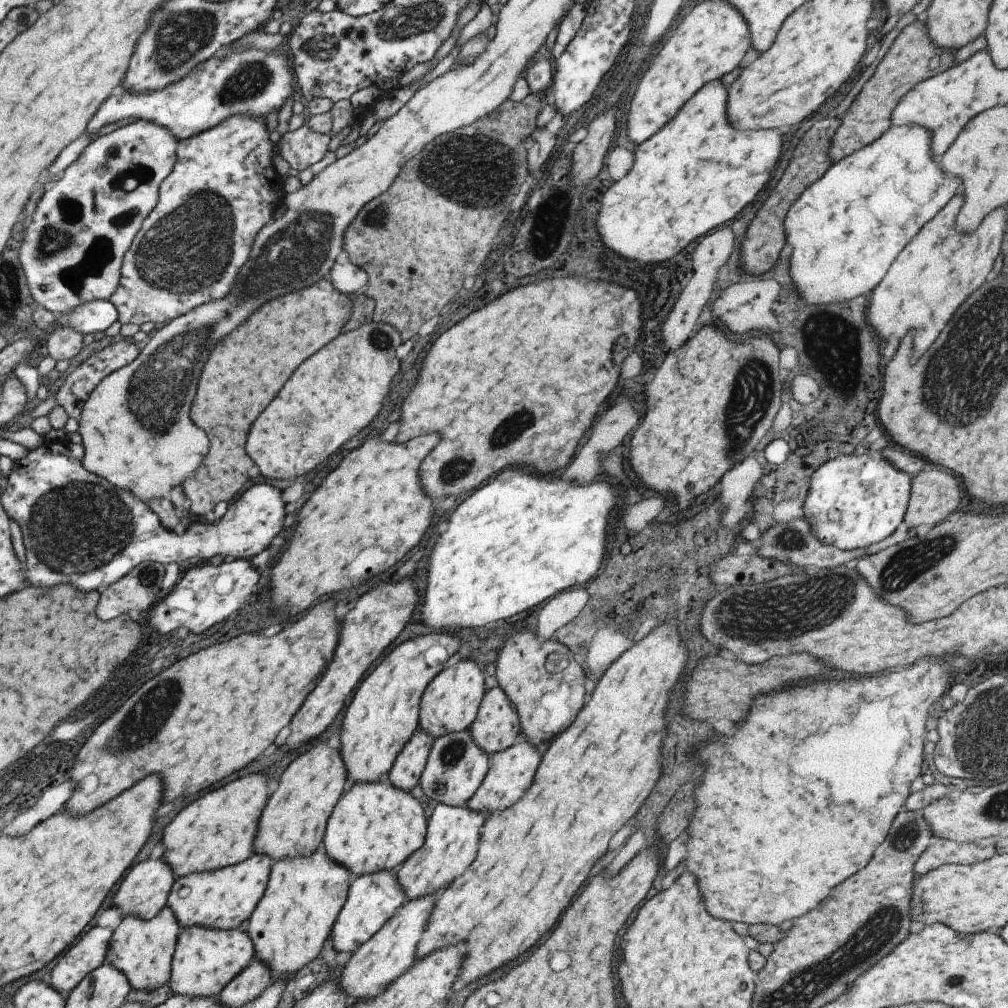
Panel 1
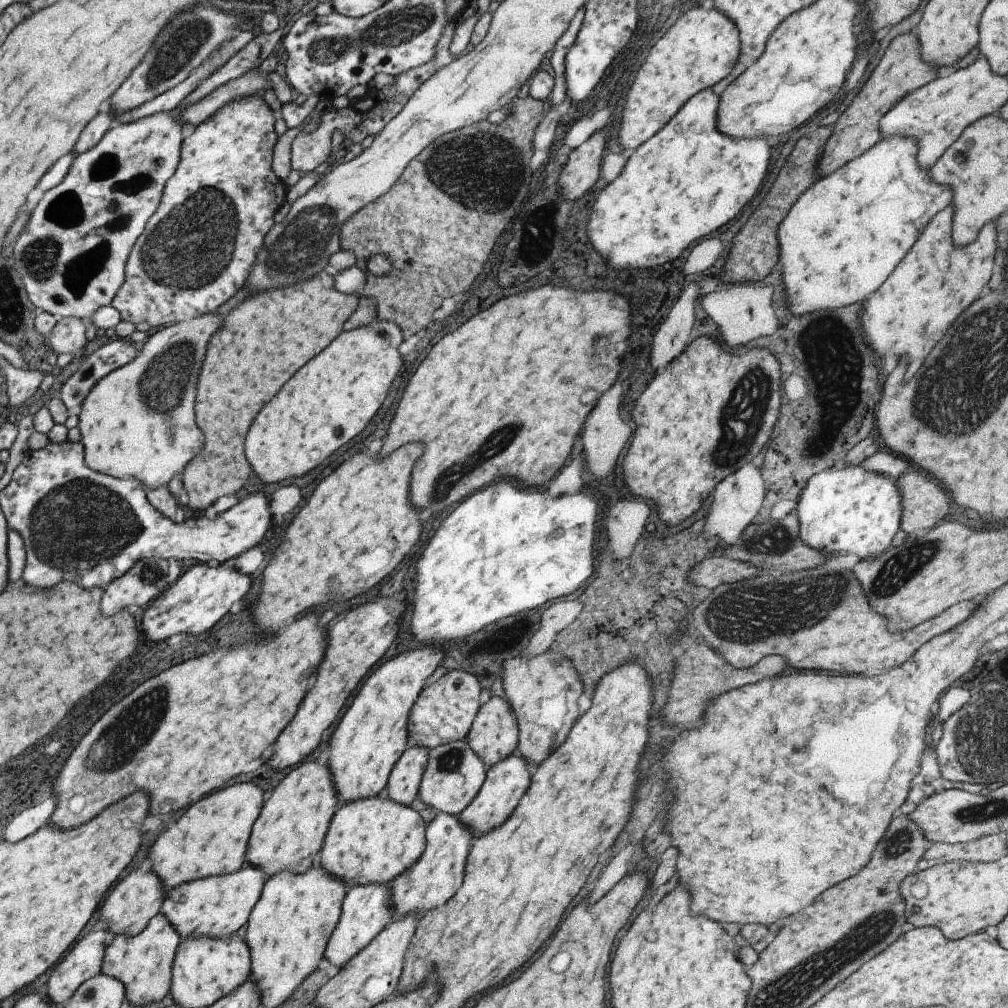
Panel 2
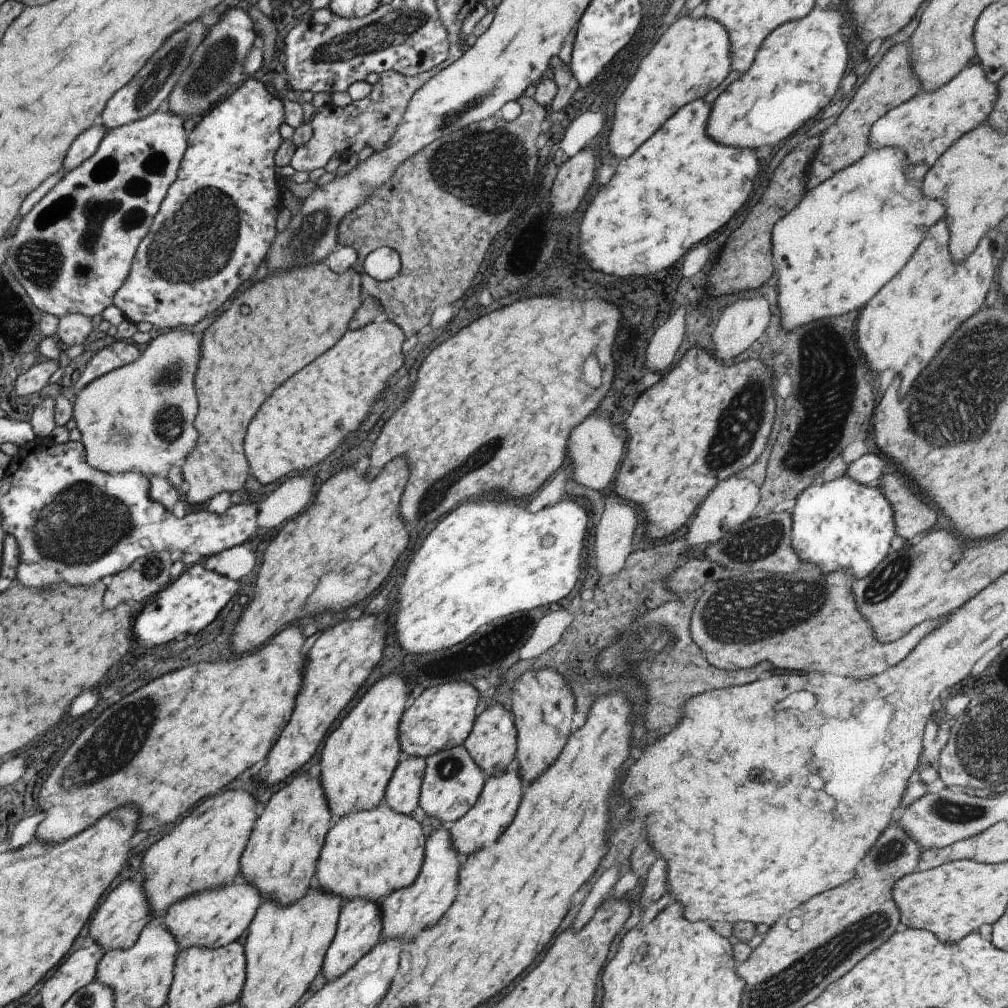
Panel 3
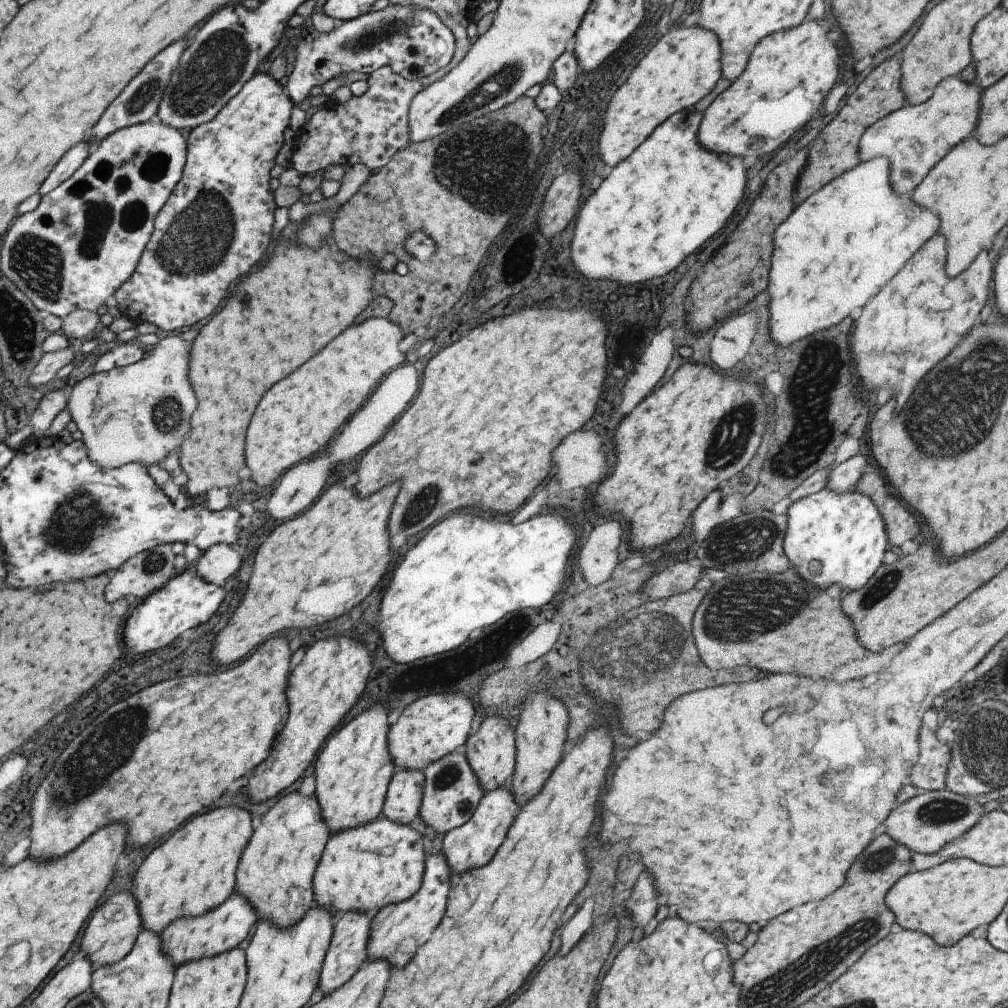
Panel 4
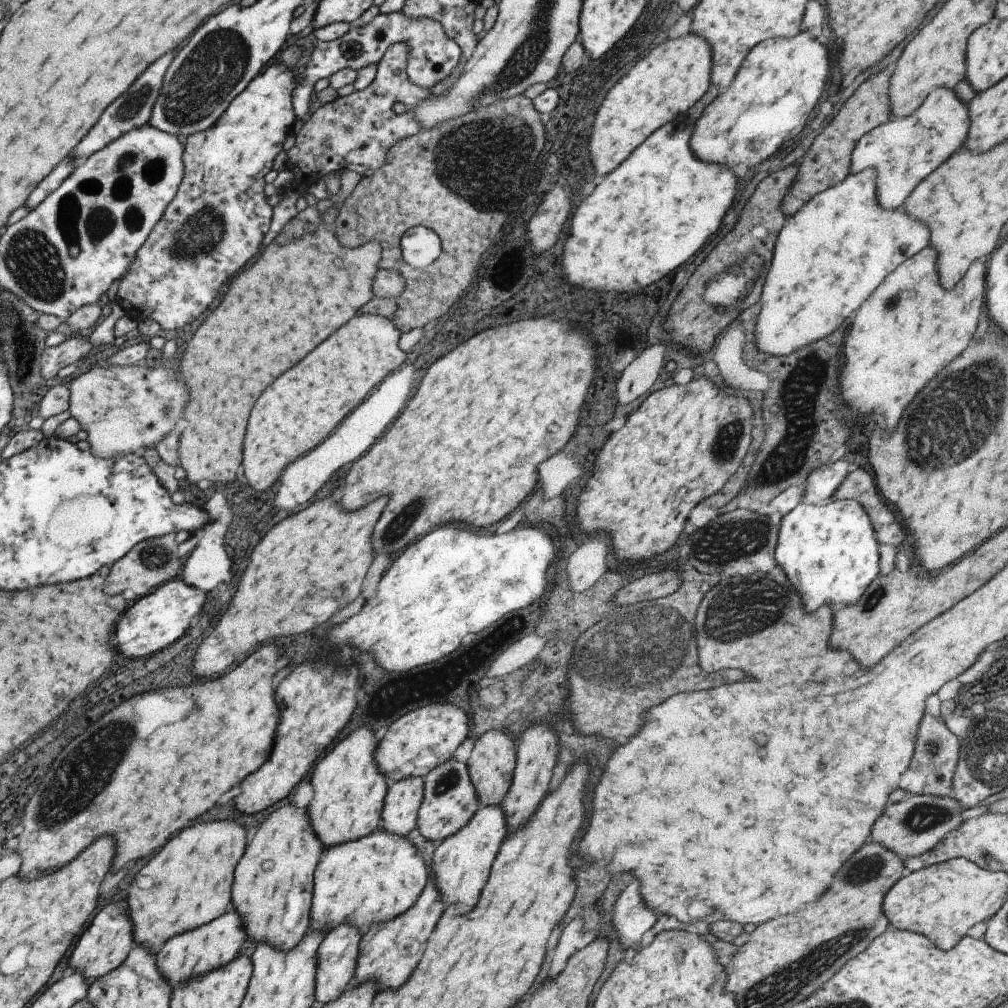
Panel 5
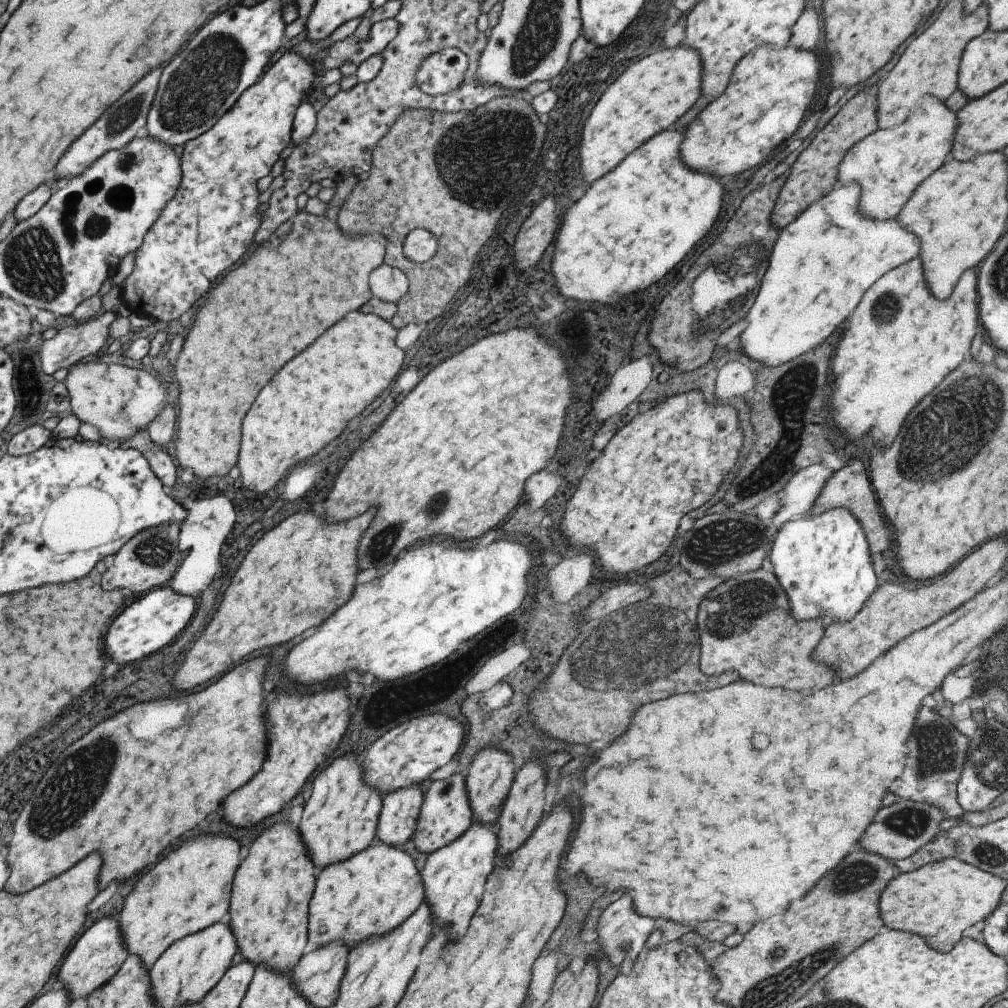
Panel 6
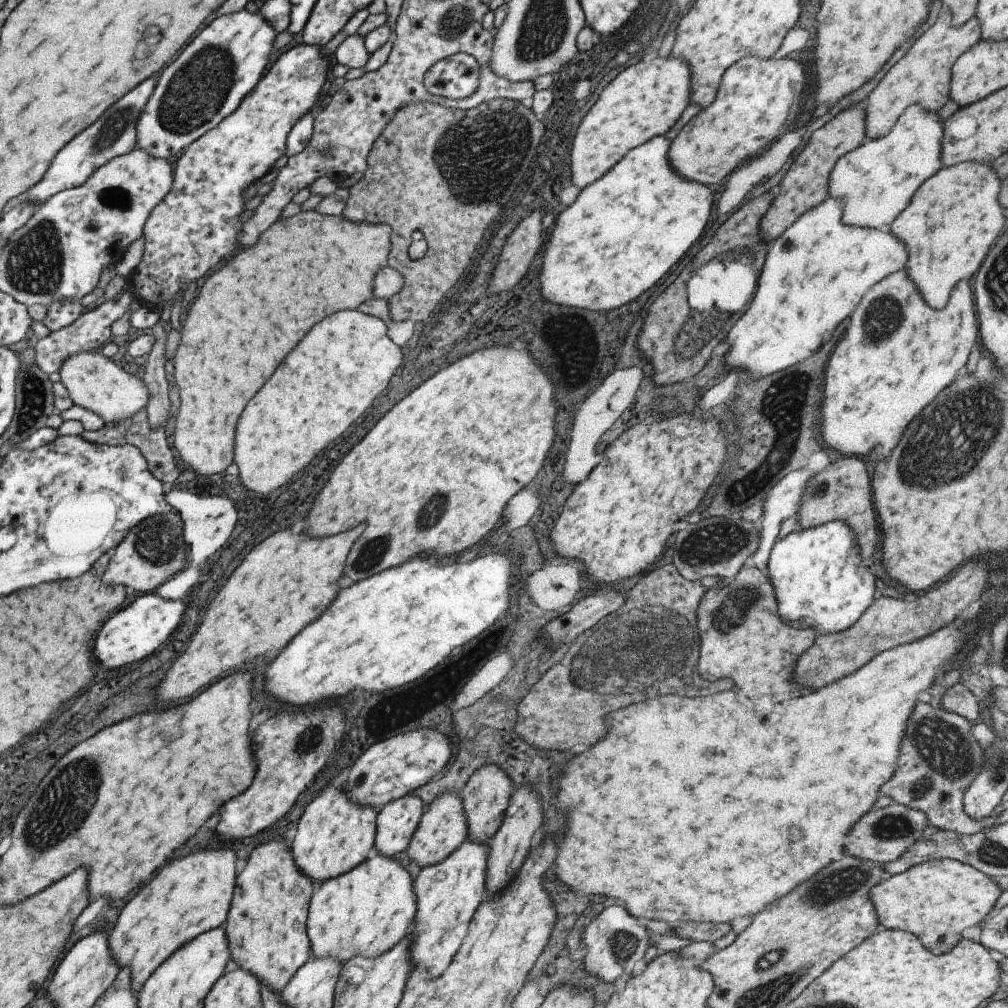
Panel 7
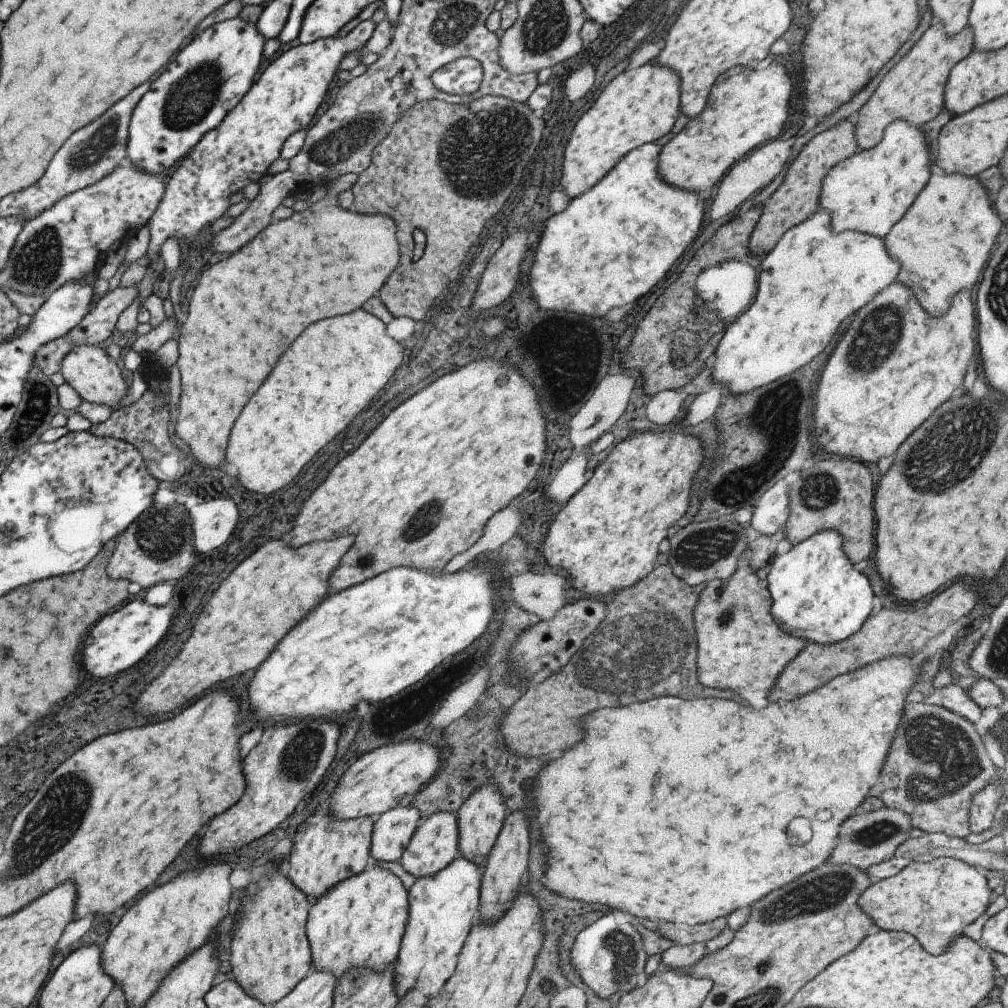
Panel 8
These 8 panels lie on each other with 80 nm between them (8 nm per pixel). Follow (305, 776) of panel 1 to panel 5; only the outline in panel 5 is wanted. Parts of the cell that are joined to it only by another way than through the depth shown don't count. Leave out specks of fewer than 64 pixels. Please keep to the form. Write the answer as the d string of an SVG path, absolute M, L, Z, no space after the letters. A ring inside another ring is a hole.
M285 804L260 824L237 862L231 886L231 906L241 918L246 940L265 942L283 952L301 942L310 924L313 872L323 850L321 840L311 830L306 807Z

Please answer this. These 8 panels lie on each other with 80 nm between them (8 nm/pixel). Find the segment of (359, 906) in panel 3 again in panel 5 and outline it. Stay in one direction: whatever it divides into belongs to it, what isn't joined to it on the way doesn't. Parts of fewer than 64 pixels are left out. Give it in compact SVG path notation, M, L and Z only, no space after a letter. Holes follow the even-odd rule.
M347 922L333 926L333 930L325 935L317 948L317 970L315 970L314 1000L327 1004L333 1002L343 990L351 984L357 954L359 954L359 940L363 931L357 926L351 926Z

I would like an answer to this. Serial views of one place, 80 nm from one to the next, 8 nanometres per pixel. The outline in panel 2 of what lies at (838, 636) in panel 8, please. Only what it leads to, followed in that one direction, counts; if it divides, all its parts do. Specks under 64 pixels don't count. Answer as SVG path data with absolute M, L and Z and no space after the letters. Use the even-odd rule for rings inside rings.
M838 462L808 479L801 495L795 500L796 506L793 510L798 520L798 537L804 545L826 557L853 554L859 561L872 561L886 551L893 534L900 529L900 493L895 479L870 473L862 469L860 464L849 468L847 465L845 463L845 466L841 466Z

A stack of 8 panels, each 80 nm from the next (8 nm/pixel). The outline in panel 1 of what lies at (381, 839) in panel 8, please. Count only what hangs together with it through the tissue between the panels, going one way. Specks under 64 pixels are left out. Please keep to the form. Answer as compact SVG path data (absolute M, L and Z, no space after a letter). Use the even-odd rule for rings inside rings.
M413 731L388 770L387 778L393 787L410 794L410 790L418 784L433 741L424 732Z

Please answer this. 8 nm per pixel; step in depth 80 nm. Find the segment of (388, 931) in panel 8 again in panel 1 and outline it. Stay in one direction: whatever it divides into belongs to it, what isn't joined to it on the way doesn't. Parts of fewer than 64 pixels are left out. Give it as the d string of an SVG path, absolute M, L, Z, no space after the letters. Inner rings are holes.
M380 781L353 783L327 819L322 836L325 856L346 868L352 878L395 870L424 843L426 821L421 805L409 792Z

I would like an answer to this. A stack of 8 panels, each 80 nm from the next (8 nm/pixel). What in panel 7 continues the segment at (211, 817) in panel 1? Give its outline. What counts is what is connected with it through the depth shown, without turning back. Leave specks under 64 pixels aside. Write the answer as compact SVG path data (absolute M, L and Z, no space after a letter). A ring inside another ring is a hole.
M229 848L197 852L187 858L173 860L169 866L161 868L161 872L153 878L153 884L141 888L141 892L125 904L125 910L119 915L109 940L111 954L117 964L132 973L133 992L139 993L145 980L177 948L205 930L223 924L235 886L233 878L235 856Z

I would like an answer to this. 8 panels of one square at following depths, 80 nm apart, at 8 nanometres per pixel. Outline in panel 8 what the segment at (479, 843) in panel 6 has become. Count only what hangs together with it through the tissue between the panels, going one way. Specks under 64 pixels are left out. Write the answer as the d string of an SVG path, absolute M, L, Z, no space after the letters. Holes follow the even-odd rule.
M457 857L452 860L444 869L435 873L432 877L421 877L414 880L411 888L408 890L408 915L403 934L401 935L399 952L392 966L392 975L394 982L394 991L398 1000L407 994L415 984L421 986L421 994L425 998L439 996L445 980L455 968L457 954L469 934L471 920L473 916L477 918L477 904L479 904L479 870L473 862Z

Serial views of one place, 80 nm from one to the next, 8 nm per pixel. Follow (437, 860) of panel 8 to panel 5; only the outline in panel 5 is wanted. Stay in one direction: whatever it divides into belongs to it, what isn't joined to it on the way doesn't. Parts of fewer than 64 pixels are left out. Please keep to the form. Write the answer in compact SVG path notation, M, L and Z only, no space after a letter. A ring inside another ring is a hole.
M456 758L445 760L443 764L435 766L424 777L421 805L416 816L416 826L419 834L427 840L441 841L455 834L469 822L469 818L477 812L479 800L469 780L467 766Z

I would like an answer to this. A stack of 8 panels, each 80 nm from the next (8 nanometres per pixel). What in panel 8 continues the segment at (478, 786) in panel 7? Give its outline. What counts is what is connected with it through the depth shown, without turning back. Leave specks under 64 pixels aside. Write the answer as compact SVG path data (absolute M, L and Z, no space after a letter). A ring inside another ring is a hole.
M482 785L474 789L474 793L470 794L468 798L465 799L465 802L456 810L455 816L458 832L458 857L464 857L465 860L473 862L482 872L487 855L504 821L503 816L505 816L505 807L500 798L500 794L497 794L495 786Z

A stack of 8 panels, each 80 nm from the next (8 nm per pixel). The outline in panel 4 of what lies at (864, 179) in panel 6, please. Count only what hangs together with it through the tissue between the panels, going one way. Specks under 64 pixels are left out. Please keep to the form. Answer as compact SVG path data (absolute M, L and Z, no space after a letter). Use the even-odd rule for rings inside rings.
M951 76L941 80L932 96L921 104L909 104L887 114L871 124L861 136L857 154L859 162L871 160L875 156L885 156L889 160L889 184L893 194L911 194L921 180L955 144L969 136L977 122L977 106L983 88L969 86L961 76Z

